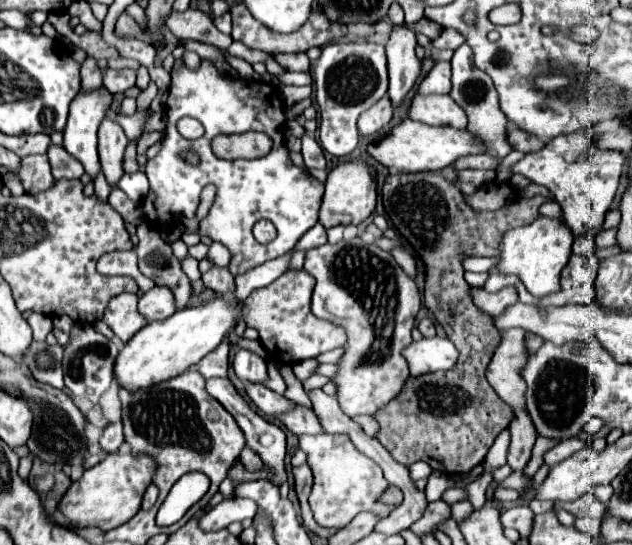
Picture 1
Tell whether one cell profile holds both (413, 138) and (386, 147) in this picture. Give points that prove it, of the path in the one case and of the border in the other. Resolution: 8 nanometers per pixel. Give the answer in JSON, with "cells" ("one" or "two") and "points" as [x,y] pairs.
{"cells":"one","points":[[414,143]]}

